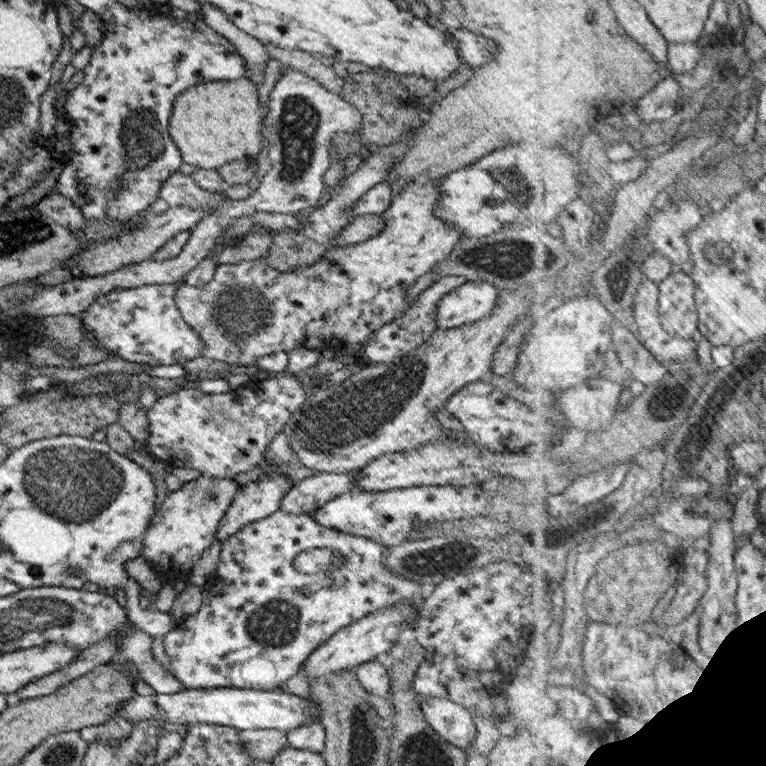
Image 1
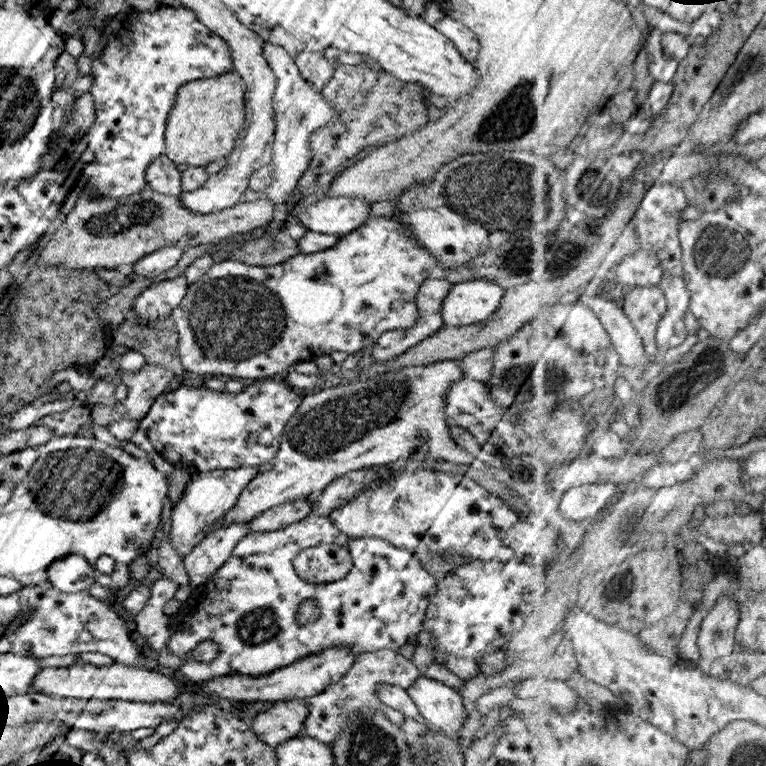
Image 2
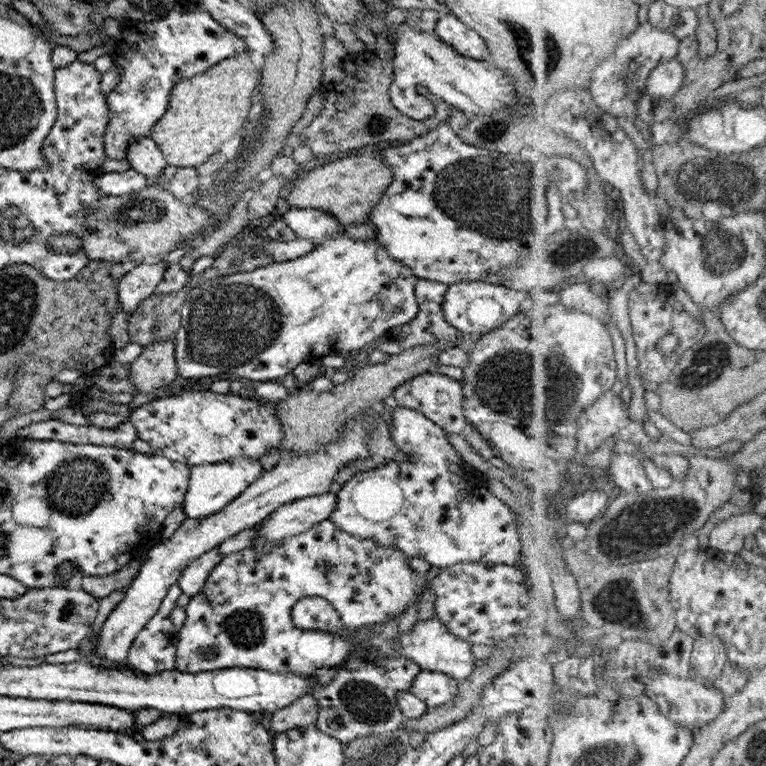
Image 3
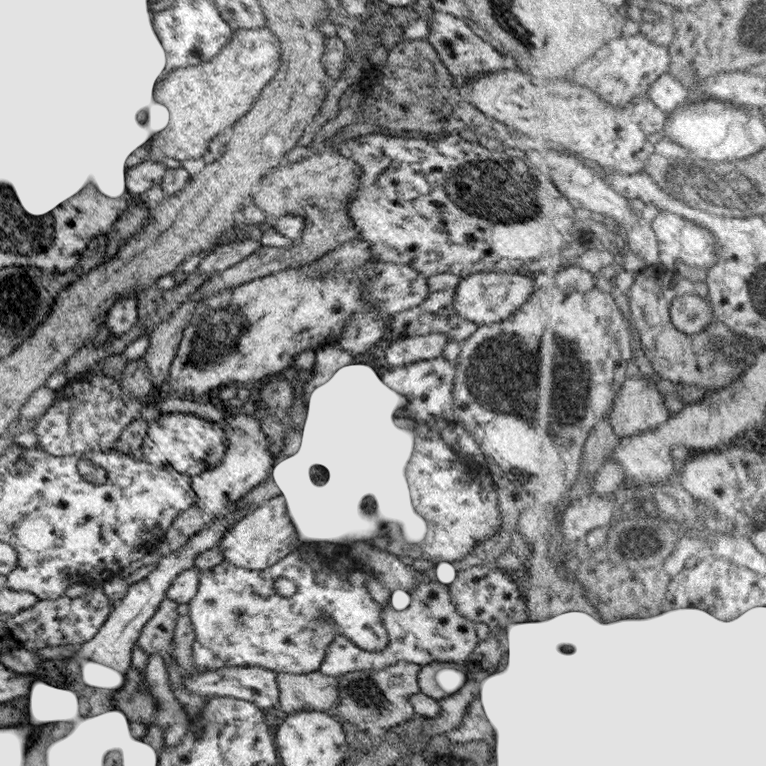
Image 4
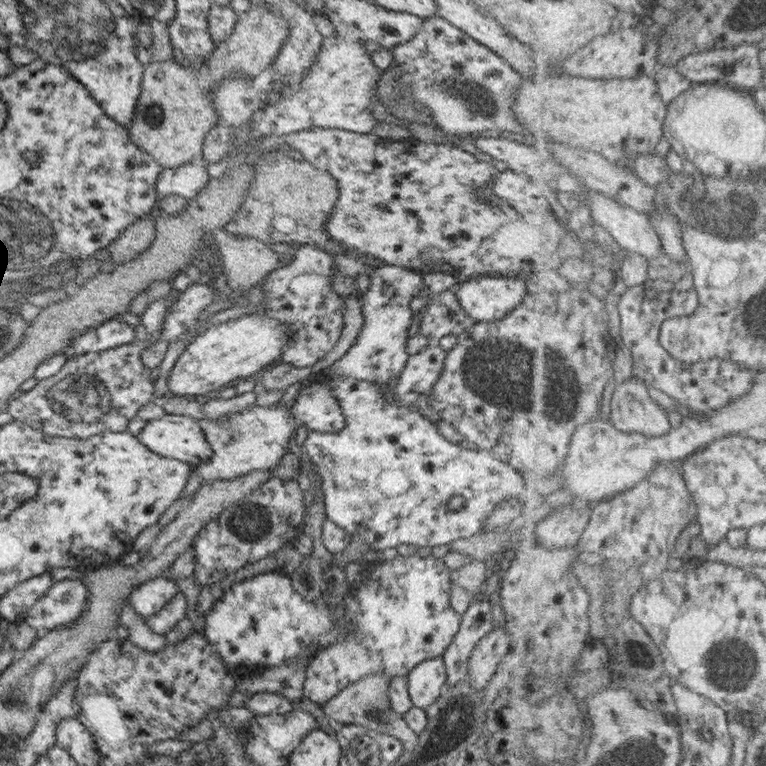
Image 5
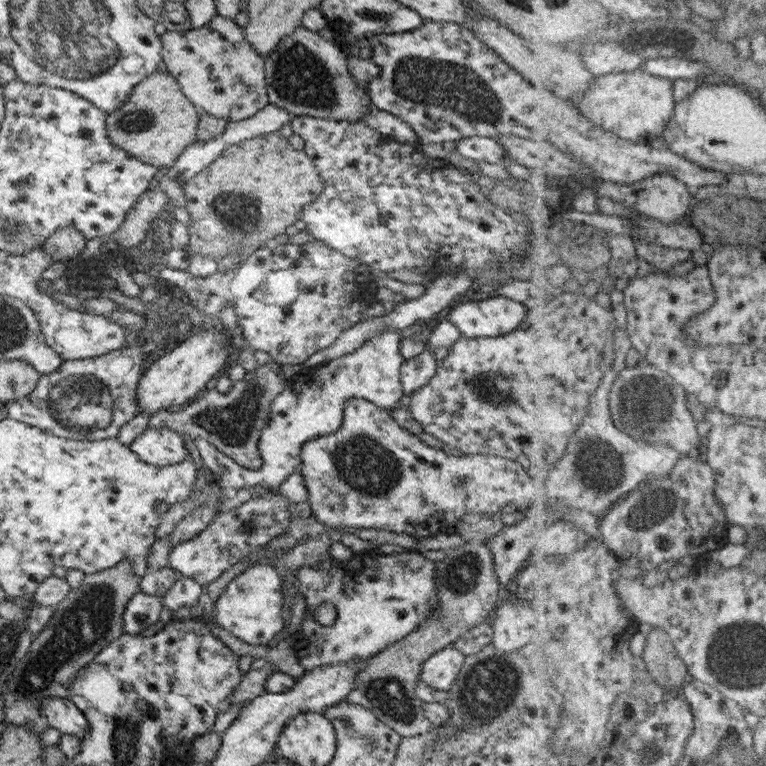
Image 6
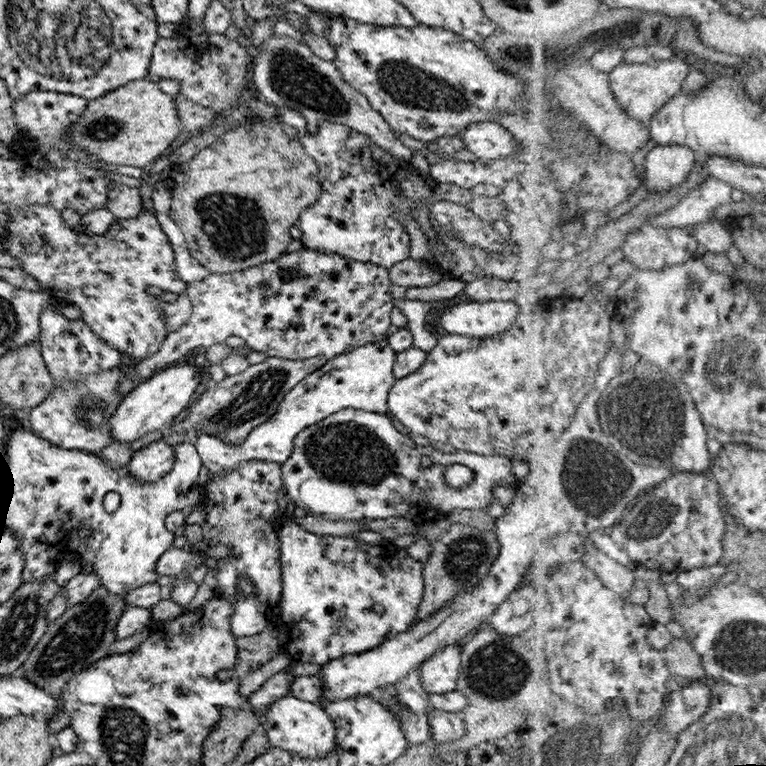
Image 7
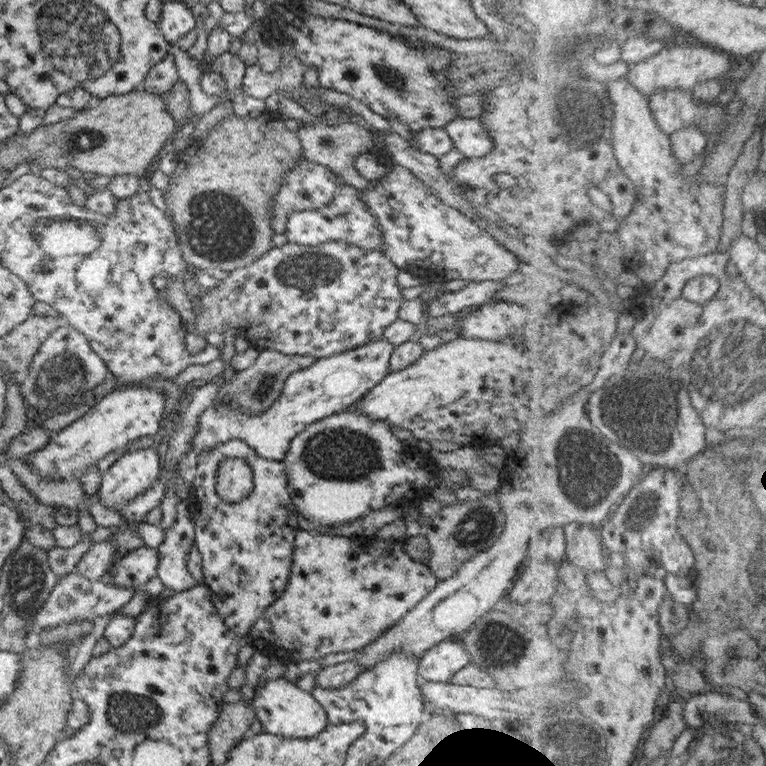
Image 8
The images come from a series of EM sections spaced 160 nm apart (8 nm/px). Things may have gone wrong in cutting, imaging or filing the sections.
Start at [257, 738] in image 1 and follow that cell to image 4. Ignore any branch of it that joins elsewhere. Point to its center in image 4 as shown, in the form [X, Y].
[317, 691]

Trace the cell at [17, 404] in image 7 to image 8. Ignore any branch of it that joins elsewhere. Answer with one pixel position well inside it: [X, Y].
[14, 351]

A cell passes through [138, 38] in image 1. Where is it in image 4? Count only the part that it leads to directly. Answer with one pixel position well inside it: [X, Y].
[189, 34]

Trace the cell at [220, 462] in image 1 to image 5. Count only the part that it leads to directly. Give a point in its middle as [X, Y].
[174, 436]

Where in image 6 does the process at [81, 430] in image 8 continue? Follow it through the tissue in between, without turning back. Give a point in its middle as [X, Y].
[176, 377]

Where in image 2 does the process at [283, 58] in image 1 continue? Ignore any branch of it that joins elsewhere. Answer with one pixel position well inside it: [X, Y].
[312, 66]

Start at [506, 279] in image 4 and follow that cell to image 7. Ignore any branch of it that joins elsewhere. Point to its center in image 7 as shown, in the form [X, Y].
[483, 319]

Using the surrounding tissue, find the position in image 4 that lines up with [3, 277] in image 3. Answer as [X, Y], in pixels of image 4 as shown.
[4, 275]

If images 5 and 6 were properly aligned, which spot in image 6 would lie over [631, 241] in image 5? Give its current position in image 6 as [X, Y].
[633, 238]

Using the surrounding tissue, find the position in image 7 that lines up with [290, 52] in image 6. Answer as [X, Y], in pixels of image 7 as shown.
[280, 46]

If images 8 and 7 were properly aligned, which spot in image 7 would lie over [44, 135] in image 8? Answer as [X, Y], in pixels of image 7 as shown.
[27, 128]

